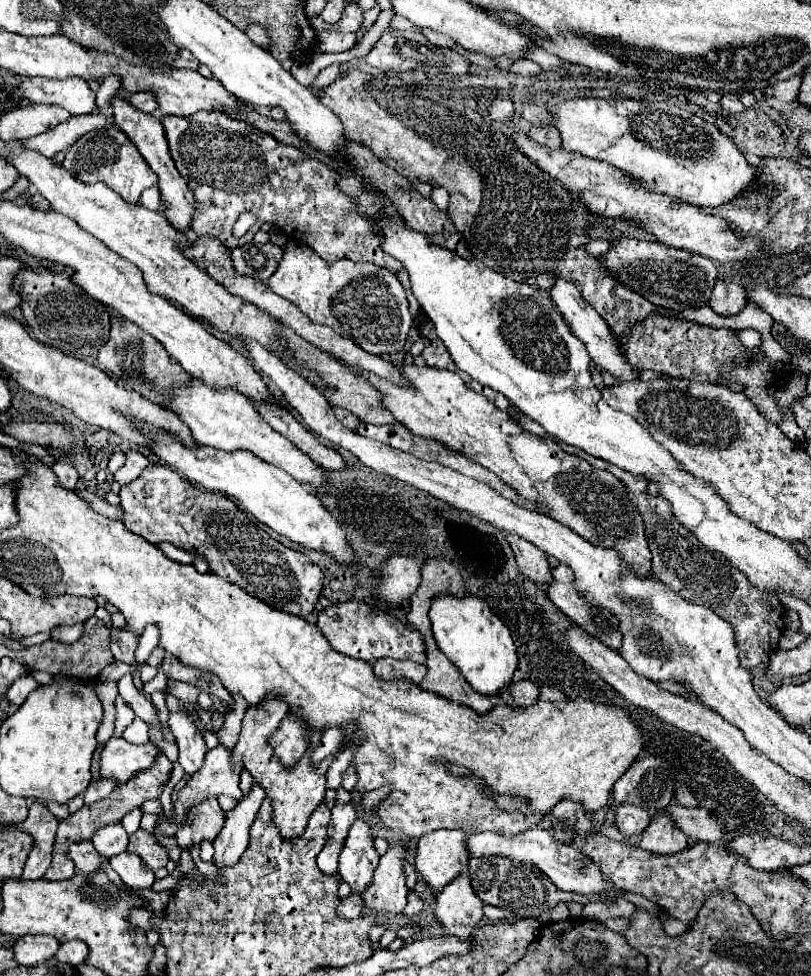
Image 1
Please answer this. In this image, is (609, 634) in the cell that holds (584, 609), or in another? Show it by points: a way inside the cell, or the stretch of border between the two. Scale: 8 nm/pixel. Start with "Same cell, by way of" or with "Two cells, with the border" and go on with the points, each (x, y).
Same cell, by way of (597, 631)

